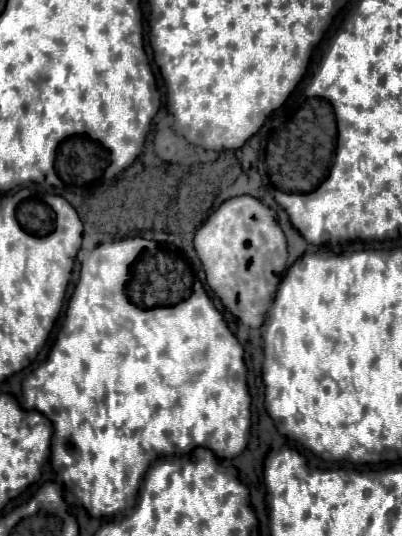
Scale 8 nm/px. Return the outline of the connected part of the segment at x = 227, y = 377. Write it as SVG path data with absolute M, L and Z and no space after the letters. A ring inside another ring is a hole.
M133 237L133 239L123 239L123 241L111 241L111 243L101 243L97 245L89 255L85 255L81 263L81 277L79 283L69 299L67 313L65 313L65 323L57 335L57 341L53 349L49 351L45 363L39 365L29 377L23 381L23 397L21 405L25 409L35 409L43 413L55 427L53 433L53 445L51 445L51 465L57 473L61 473L61 481L65 483L67 491L73 491L73 495L81 501L81 505L93 515L93 517L103 517L103 515L113 515L117 511L123 511L123 507L133 507L137 499L137 491L143 479L143 473L147 471L149 463L159 459L159 457L175 457L175 455L185 455L195 447L207 447L211 449L219 459L233 459L237 457L249 441L249 429L251 429L251 395L247 389L247 365L243 357L243 347L229 329L229 325L223 321L223 313L213 305L211 297L207 295L205 286L199 280L193 285L193 291L187 299L179 301L177 305L171 307L153 307L153 309L141 309L137 307L129 295L127 295L127 283L131 279L131 263L137 259L137 255L149 245L151 241L143 237Z

